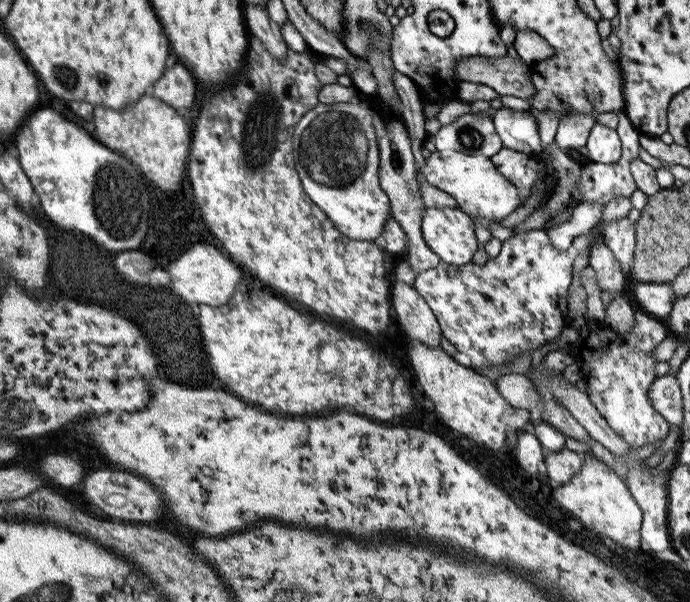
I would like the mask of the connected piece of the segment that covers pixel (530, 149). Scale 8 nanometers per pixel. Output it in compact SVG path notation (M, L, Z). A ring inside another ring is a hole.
M501 107L496 109L492 119L504 147L524 154L543 151L538 122L530 110Z

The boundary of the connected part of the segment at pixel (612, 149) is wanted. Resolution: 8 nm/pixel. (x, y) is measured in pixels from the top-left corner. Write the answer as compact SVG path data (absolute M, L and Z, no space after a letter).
M598 122L593 124L586 145L590 160L604 164L617 163L625 147L616 129Z

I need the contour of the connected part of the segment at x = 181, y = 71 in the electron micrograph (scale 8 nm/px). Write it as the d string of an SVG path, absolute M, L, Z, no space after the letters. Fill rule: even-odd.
M174 64L172 68L166 68L160 80L154 82L154 90L150 90L150 94L179 112L182 108L190 108L194 104L194 78L182 64Z

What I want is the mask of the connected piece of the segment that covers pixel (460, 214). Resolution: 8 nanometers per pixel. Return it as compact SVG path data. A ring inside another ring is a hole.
M426 207L421 222L422 238L444 263L462 266L478 250L470 216L457 207Z

